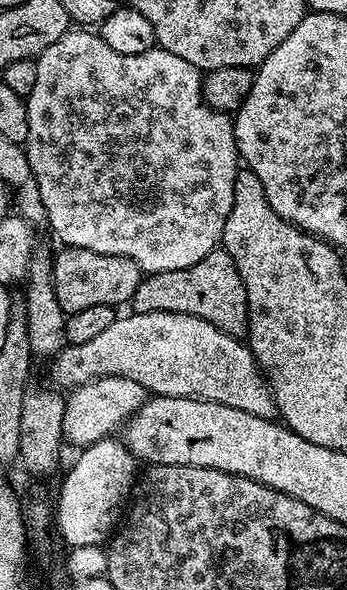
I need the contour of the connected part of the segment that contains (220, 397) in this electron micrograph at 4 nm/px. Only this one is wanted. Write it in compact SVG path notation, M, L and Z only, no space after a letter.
M128 312L125 318L116 317L95 340L65 345L50 365L51 385L56 388L75 388L95 378L122 376L138 380L152 396L201 398L263 418L275 419L278 414L272 389L247 345L194 315Z

